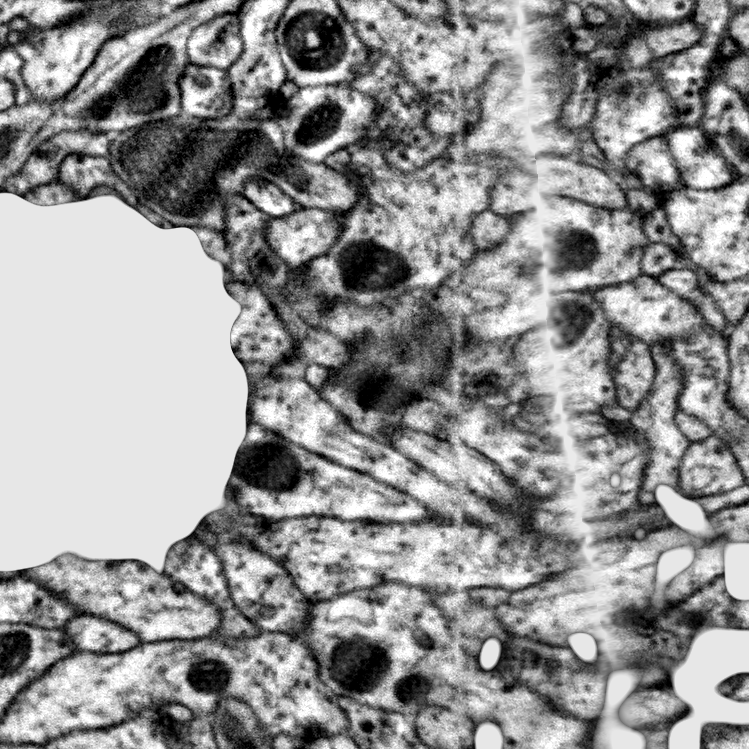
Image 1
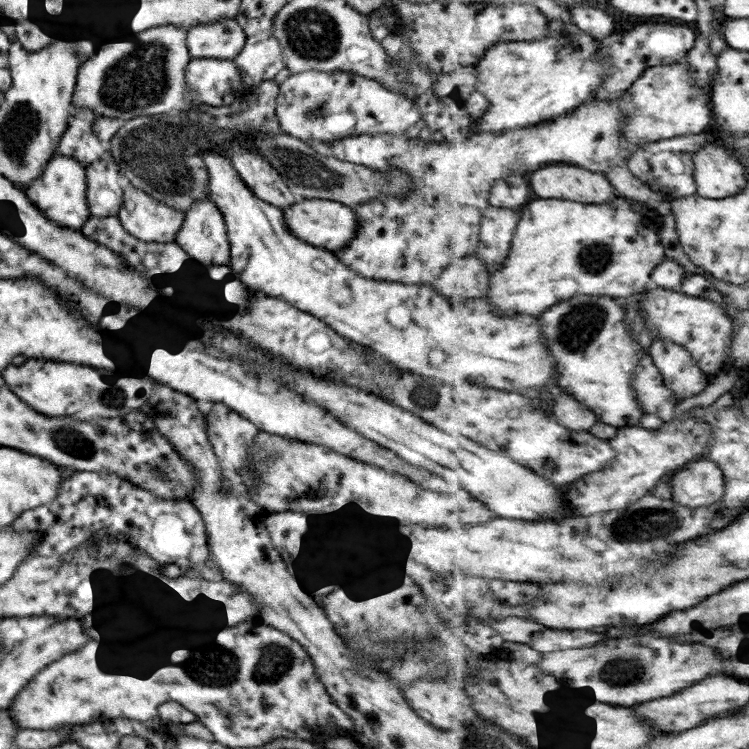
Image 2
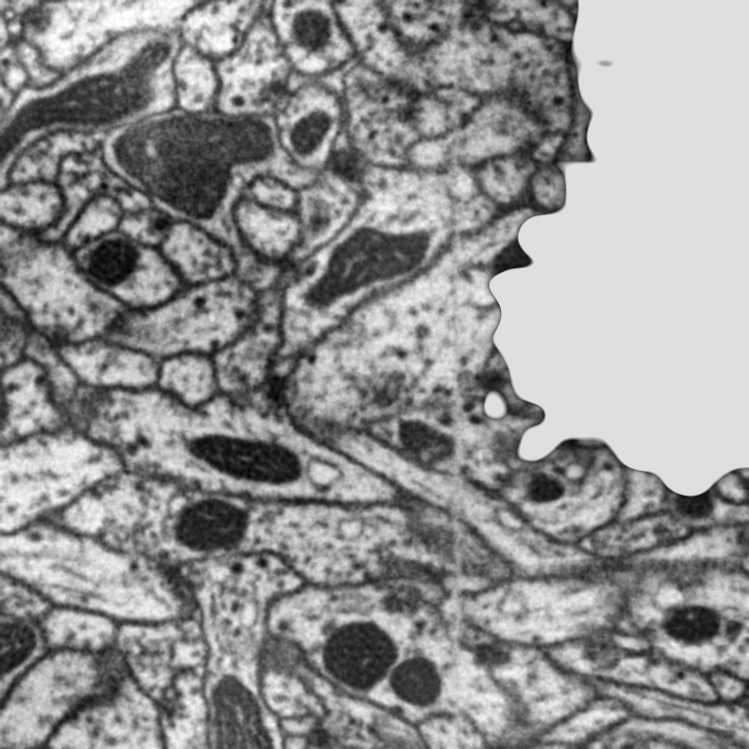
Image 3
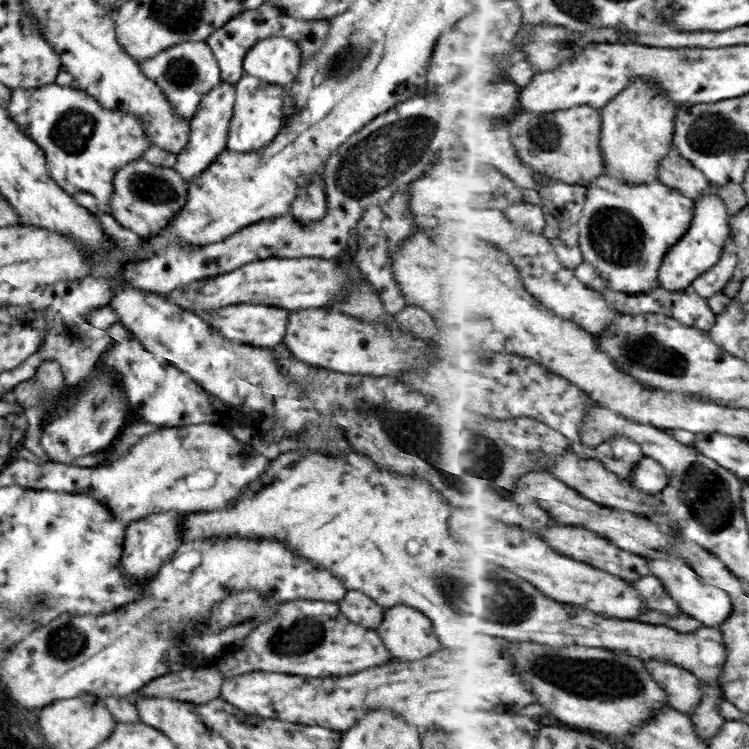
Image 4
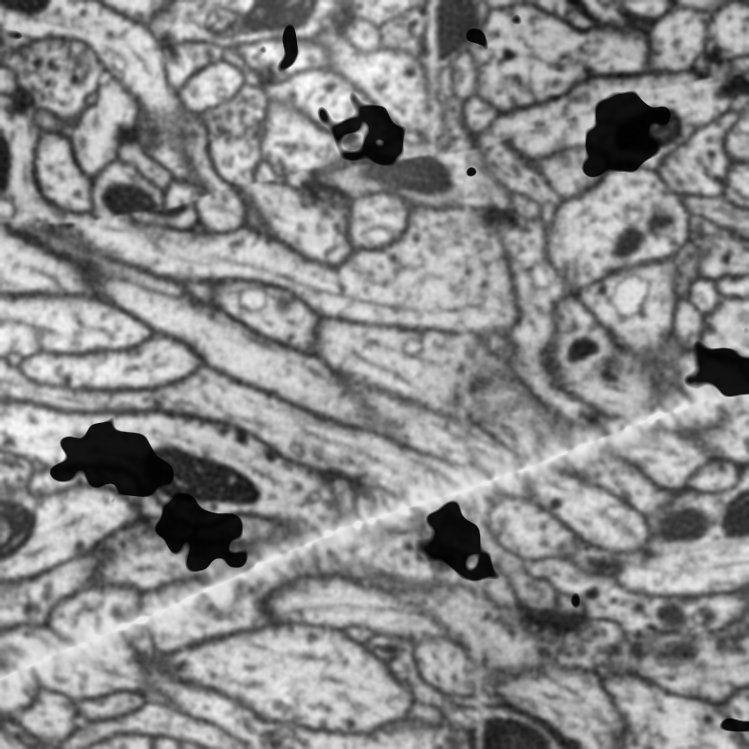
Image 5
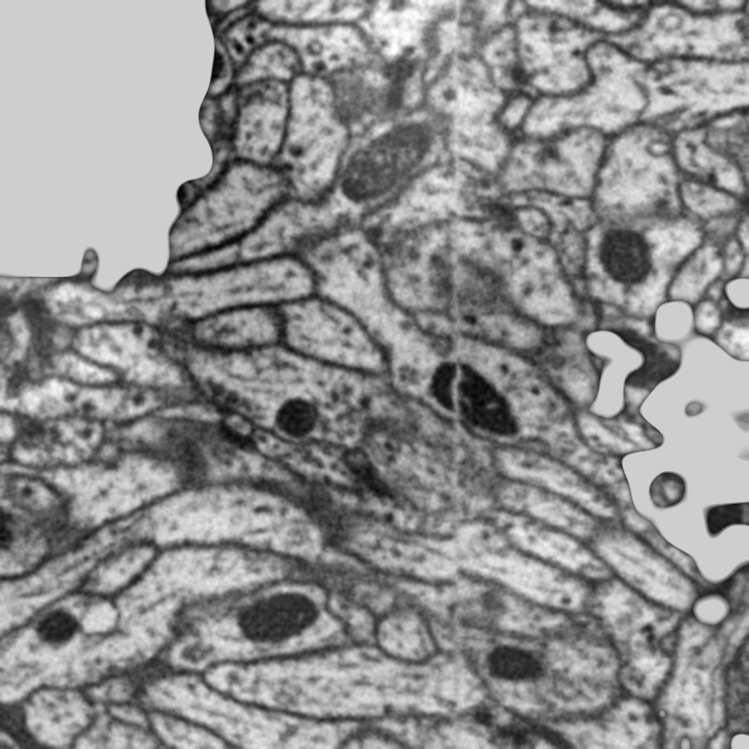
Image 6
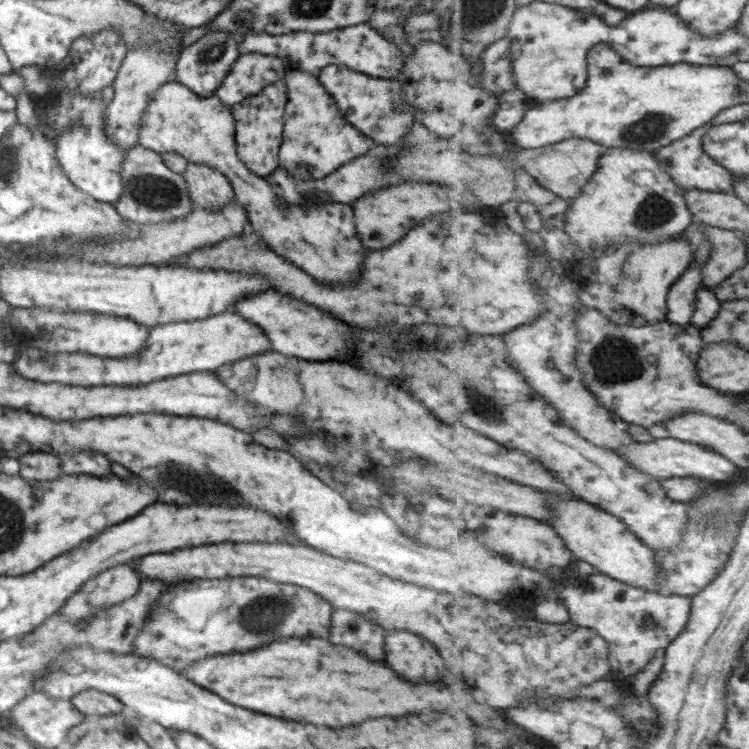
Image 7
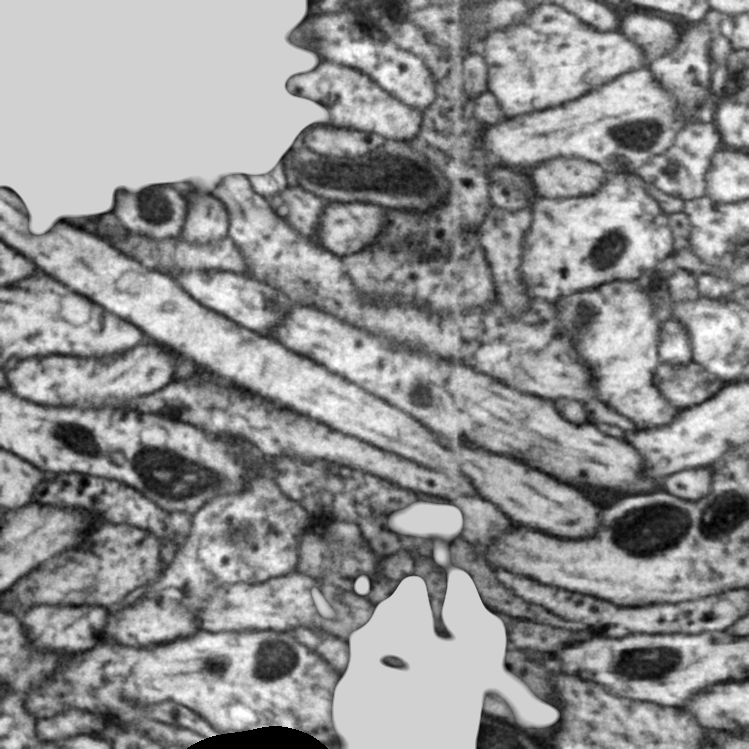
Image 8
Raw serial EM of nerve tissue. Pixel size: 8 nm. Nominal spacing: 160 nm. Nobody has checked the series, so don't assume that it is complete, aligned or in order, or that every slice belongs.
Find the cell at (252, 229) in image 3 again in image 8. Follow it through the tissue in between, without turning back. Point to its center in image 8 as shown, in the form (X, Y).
(346, 227)

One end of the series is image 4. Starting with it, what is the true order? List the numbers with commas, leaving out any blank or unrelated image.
4, 6, 7, 5, 8, 2, 1, 3

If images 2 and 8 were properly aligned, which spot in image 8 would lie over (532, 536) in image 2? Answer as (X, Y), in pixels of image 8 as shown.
(532, 536)

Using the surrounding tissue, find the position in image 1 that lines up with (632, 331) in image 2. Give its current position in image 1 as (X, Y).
(631, 323)

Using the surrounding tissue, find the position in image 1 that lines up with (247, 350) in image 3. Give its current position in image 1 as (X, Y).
(248, 358)

